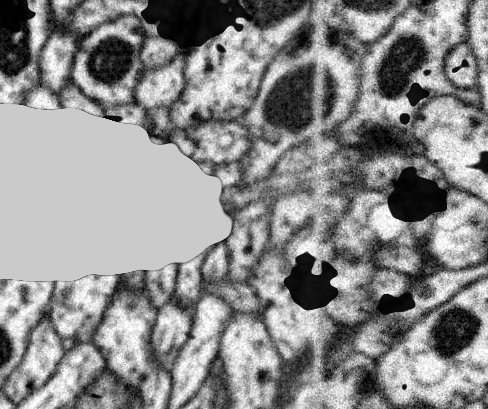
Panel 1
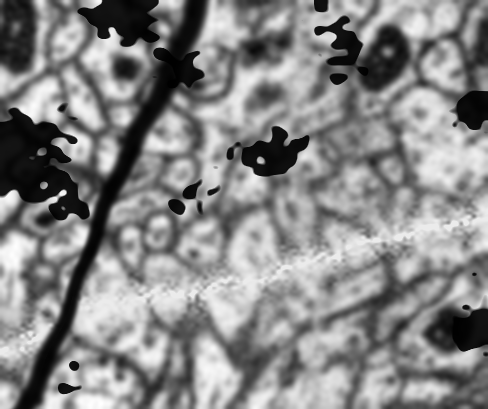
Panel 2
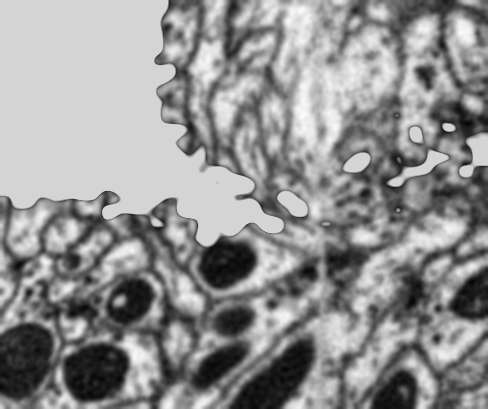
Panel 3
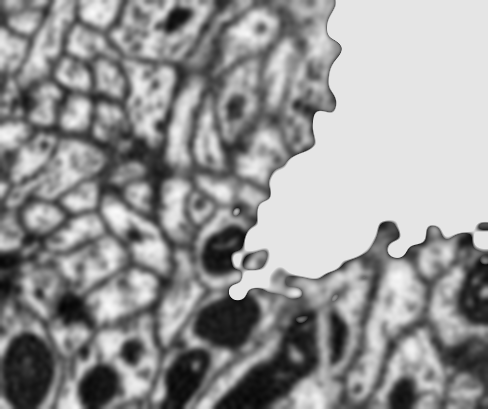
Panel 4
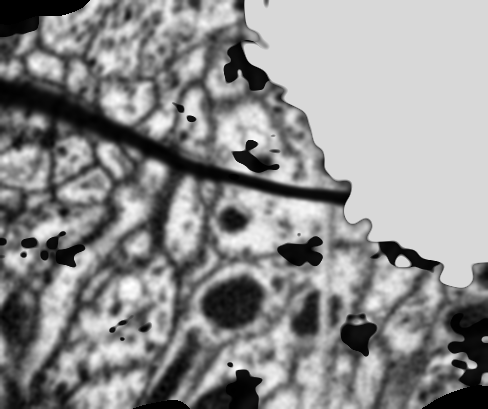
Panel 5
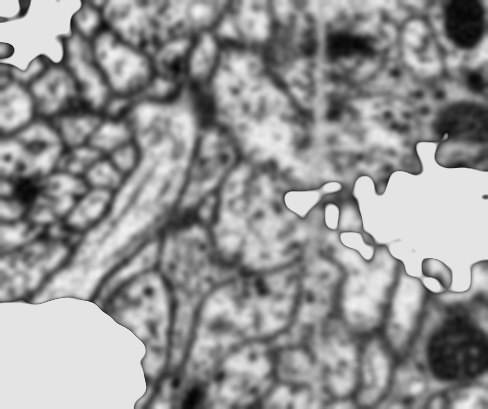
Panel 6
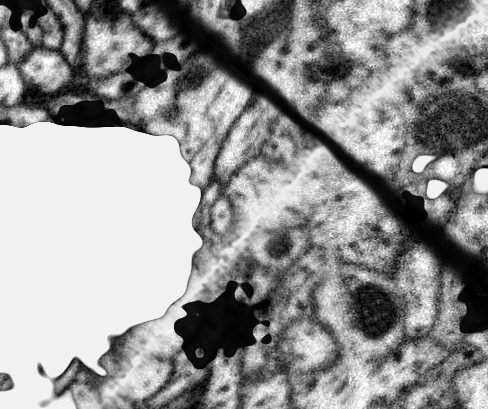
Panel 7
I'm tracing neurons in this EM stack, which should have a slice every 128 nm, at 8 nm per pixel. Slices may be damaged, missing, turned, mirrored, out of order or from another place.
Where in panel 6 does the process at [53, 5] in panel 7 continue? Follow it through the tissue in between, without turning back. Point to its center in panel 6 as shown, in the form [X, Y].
[79, 58]

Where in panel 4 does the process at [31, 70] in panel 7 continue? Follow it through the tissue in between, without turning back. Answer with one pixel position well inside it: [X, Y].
[76, 115]

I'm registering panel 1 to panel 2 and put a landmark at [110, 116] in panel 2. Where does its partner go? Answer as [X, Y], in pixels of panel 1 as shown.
[92, 106]

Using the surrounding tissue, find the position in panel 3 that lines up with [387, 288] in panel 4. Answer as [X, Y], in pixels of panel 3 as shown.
[385, 292]

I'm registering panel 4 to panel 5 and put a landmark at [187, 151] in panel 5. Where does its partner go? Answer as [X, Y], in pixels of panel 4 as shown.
[195, 147]

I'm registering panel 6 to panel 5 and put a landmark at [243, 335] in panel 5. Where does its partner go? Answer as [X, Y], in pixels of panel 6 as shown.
[237, 351]

